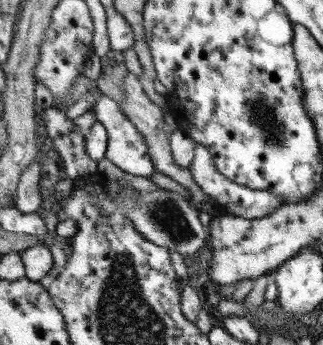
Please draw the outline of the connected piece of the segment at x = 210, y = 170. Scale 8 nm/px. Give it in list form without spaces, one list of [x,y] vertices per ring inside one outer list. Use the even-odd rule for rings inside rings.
[[[196,142],[195,155],[189,169],[197,185],[206,192],[210,199],[214,200],[214,205],[218,207],[221,214],[240,216],[249,220],[261,219],[276,212],[283,206],[282,199],[276,198],[272,192],[244,186],[242,183],[222,174],[222,171],[214,162],[211,150],[205,144]]]

